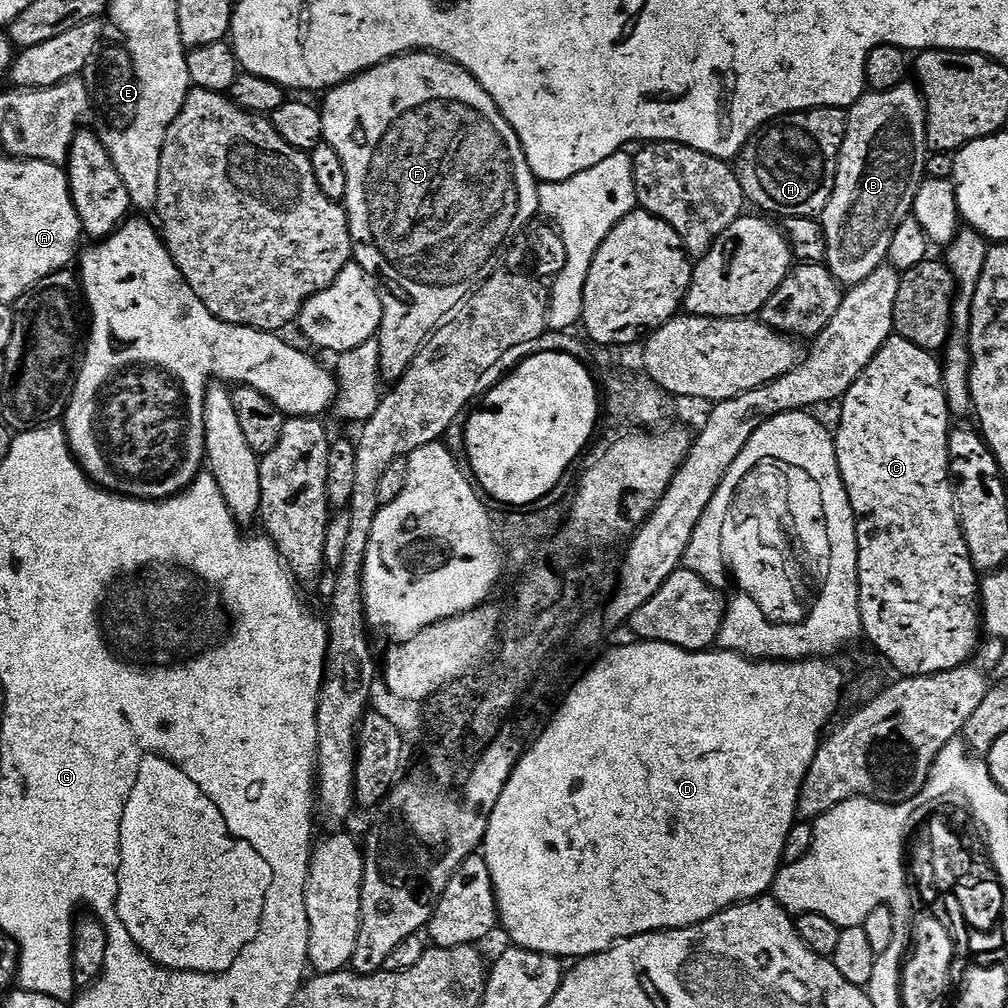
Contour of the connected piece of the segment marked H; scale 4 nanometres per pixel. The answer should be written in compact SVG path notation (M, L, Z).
M843 108L793 112L767 125L755 137L751 147L738 157L738 175L745 201L756 207L753 209L773 217L819 217L832 197L838 158L847 129L848 112Z

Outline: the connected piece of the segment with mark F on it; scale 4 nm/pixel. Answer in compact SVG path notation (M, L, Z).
M406 52L403 56L395 56L393 60L387 60L368 72L352 77L345 84L339 84L331 89L323 100L324 106L319 109L324 131L323 143L338 150L338 158L342 158L342 166L346 166L346 198L342 203L344 211L348 213L348 225L352 230L354 260L362 266L366 275L378 282L382 289L384 320L381 322L378 335L380 374L385 381L398 382L408 373L408 368L429 336L479 288L483 288L501 267L496 255L500 251L501 253L505 251L504 243L514 239L535 216L538 216L540 212L538 181L530 170L518 134L514 134L514 130L506 122L500 107L490 98L490 94L482 90L479 82L465 68L444 56L437 56L434 52Z

